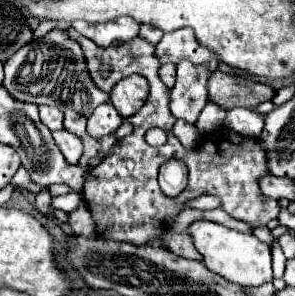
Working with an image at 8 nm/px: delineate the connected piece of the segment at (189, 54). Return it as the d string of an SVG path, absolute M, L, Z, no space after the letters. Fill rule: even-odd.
M181 28L175 32L169 32L161 38L161 42L155 46L155 58L161 64L177 64L179 60L189 60L193 64L209 62L215 54L209 52L209 48L197 44L193 32L189 28Z

